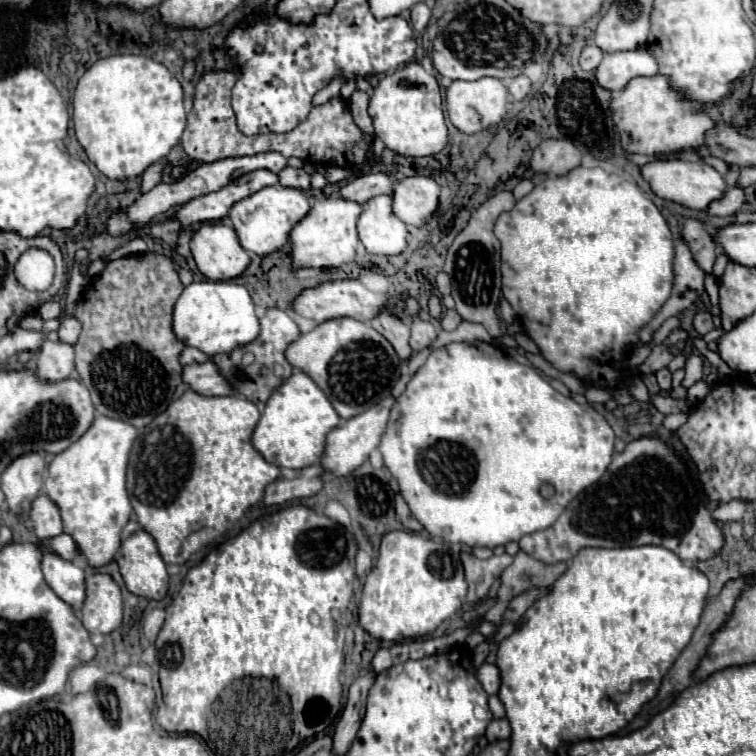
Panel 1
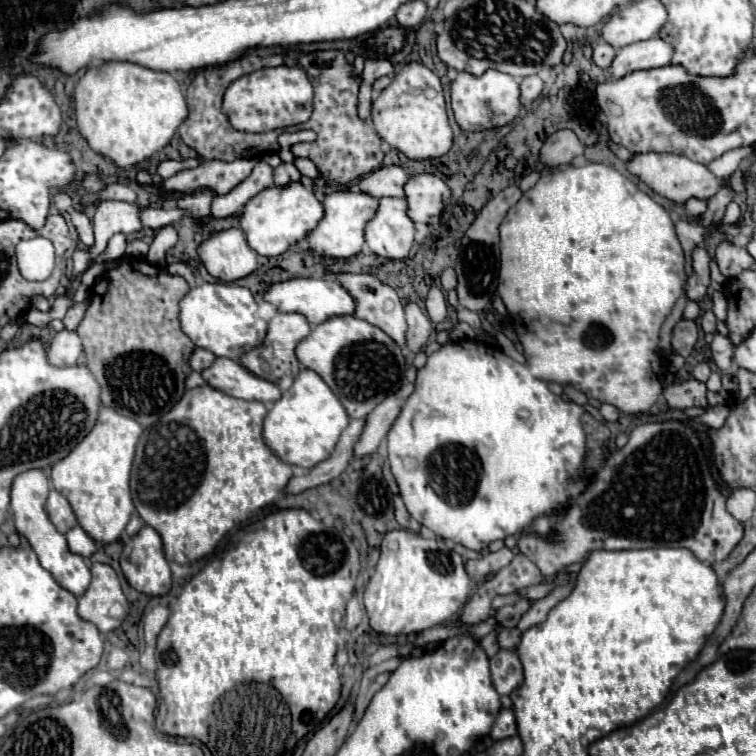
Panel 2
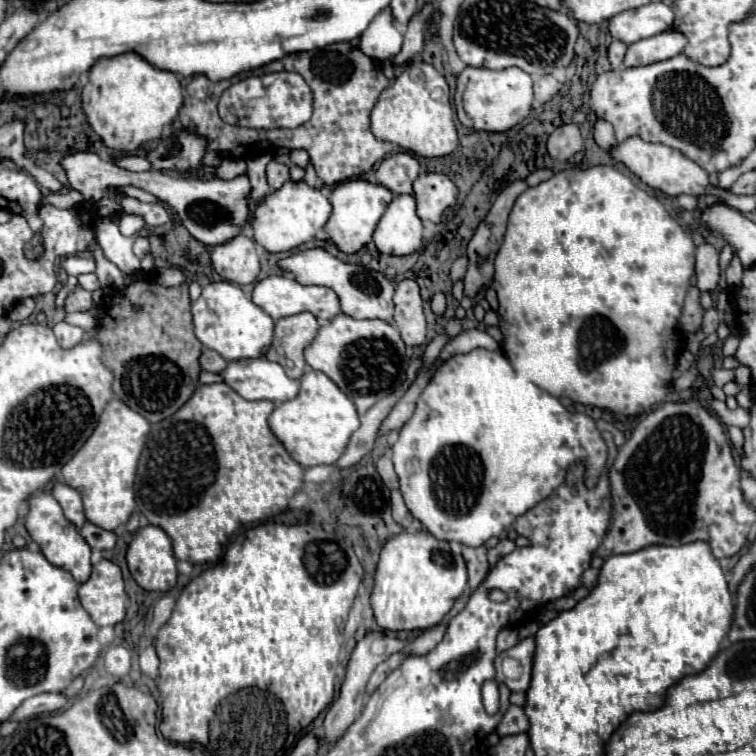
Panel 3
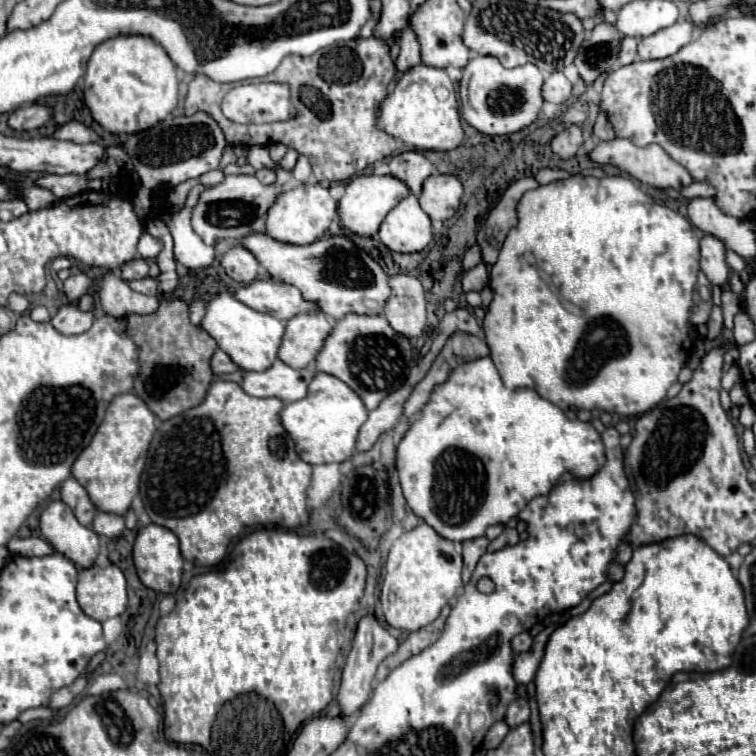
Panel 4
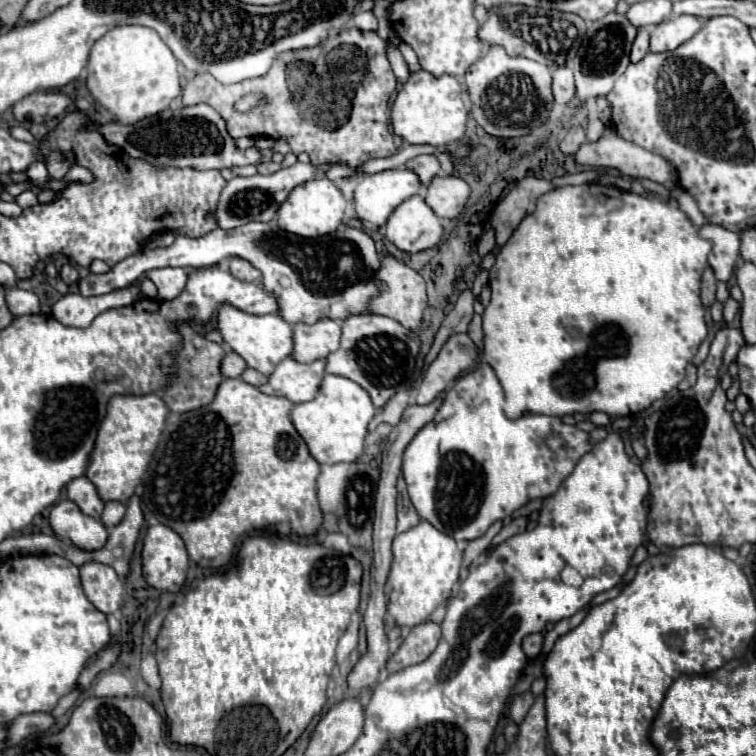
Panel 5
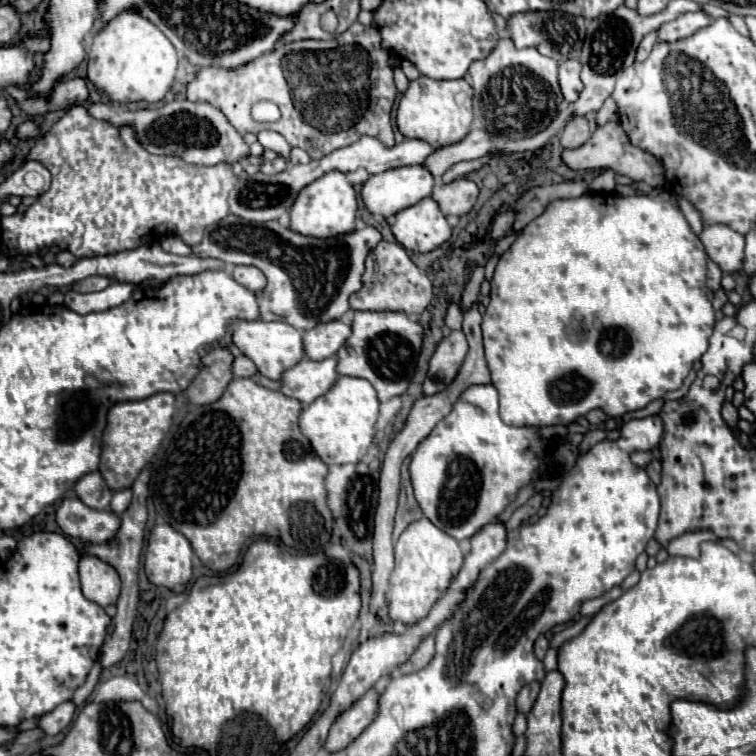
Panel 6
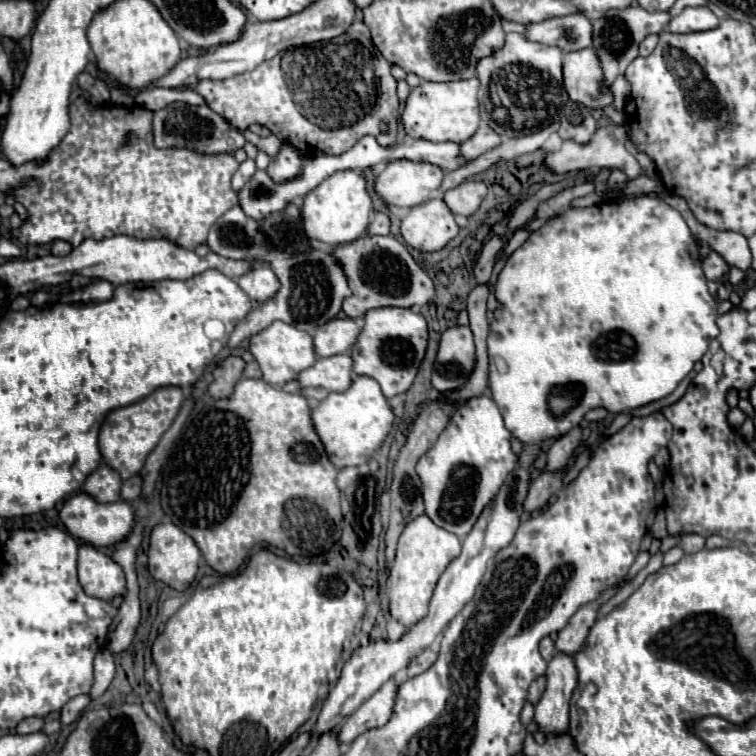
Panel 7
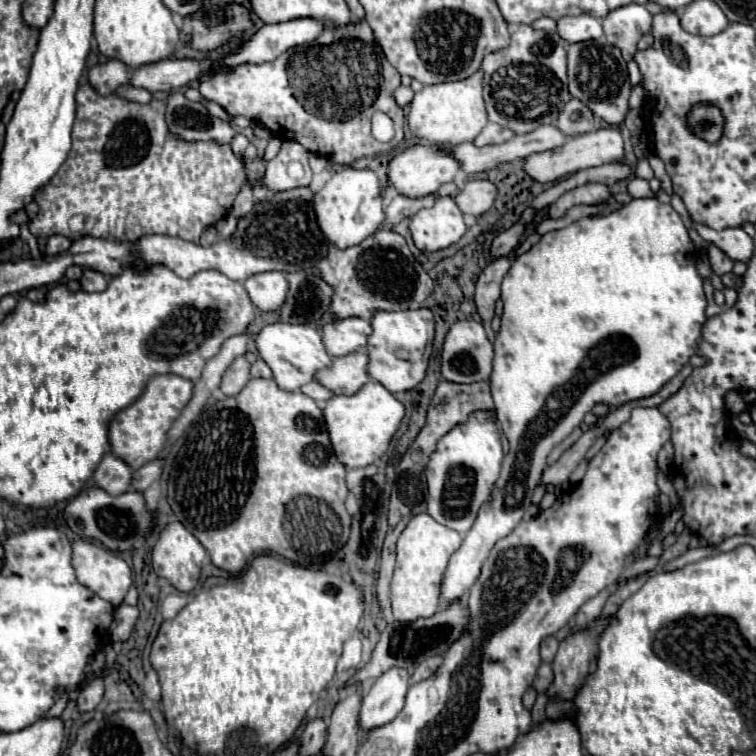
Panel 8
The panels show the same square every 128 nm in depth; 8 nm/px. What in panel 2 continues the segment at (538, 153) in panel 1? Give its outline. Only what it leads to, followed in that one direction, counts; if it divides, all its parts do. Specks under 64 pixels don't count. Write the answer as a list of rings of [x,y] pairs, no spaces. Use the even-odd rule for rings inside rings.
[[[558,130],[546,138],[540,150],[540,160],[550,168],[558,168],[570,164],[570,160],[574,156],[580,156],[582,152],[584,146],[572,130]]]

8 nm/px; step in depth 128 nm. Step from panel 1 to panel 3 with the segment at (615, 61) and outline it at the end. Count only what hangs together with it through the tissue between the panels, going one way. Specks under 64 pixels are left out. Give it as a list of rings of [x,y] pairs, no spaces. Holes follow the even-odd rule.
[[[678,30],[660,32],[656,36],[630,44],[624,64],[632,68],[632,66],[646,66],[652,62],[662,62],[680,54],[684,46],[686,46],[686,36],[682,32]]]

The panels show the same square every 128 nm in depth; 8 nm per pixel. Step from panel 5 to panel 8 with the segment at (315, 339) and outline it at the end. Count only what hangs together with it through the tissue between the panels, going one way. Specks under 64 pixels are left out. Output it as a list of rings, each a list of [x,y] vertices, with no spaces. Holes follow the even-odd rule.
[[[346,318],[334,320],[324,326],[324,346],[332,356],[346,356],[366,346],[368,336],[372,334],[372,326],[362,318]]]

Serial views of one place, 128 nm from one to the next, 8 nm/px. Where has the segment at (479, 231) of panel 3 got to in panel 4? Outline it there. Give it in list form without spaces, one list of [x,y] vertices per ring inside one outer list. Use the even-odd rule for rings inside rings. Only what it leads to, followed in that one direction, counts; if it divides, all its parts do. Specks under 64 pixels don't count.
[[[520,178],[508,186],[504,196],[492,208],[486,224],[478,232],[478,244],[482,246],[486,264],[496,262],[506,234],[510,232],[512,226],[518,224],[518,216],[516,216],[518,200],[522,198],[524,192],[534,190],[534,188],[538,188],[538,182],[534,178]]]

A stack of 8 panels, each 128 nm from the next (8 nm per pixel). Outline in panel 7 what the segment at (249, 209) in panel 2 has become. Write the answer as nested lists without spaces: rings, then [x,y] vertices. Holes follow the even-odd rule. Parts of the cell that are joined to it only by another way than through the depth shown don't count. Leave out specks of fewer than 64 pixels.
[[[342,170],[326,178],[318,188],[306,194],[302,204],[304,216],[304,230],[310,240],[320,240],[330,246],[340,246],[358,240],[366,234],[370,224],[372,198],[366,190],[366,178],[354,170]]]

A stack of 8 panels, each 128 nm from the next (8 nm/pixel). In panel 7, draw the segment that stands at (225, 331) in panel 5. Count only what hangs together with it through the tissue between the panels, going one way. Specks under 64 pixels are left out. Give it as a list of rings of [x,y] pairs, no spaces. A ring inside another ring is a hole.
[[[274,322],[266,330],[262,330],[260,334],[252,336],[250,338],[250,352],[254,354],[256,362],[260,364],[264,380],[276,388],[282,388],[286,382],[296,380],[302,370],[310,368],[318,360],[318,356],[314,352],[312,336],[304,330],[298,330],[290,324],[286,324],[286,322]]]

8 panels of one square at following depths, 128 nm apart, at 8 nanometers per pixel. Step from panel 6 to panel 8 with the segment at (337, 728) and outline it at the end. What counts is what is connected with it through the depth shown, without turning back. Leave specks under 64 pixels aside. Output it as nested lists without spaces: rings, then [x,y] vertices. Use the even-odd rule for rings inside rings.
[[[390,668],[384,672],[362,700],[360,726],[372,730],[392,722],[404,706],[408,684],[410,674],[402,668]]]

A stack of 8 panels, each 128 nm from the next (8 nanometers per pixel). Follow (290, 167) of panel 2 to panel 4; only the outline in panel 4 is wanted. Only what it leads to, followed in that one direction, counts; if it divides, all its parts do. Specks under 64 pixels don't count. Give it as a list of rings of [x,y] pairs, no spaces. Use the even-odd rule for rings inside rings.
[[[252,146],[248,150],[248,164],[252,164],[256,170],[274,168],[276,166],[276,162],[268,156],[268,148],[266,146]]]

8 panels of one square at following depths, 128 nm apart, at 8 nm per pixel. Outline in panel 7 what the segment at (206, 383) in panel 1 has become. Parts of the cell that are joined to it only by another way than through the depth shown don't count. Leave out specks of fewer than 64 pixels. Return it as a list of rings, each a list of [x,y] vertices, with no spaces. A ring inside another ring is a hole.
[[[338,354],[330,358],[318,358],[314,366],[306,368],[298,382],[302,384],[302,394],[308,398],[324,400],[330,392],[346,392],[352,384],[352,364],[350,354]]]

